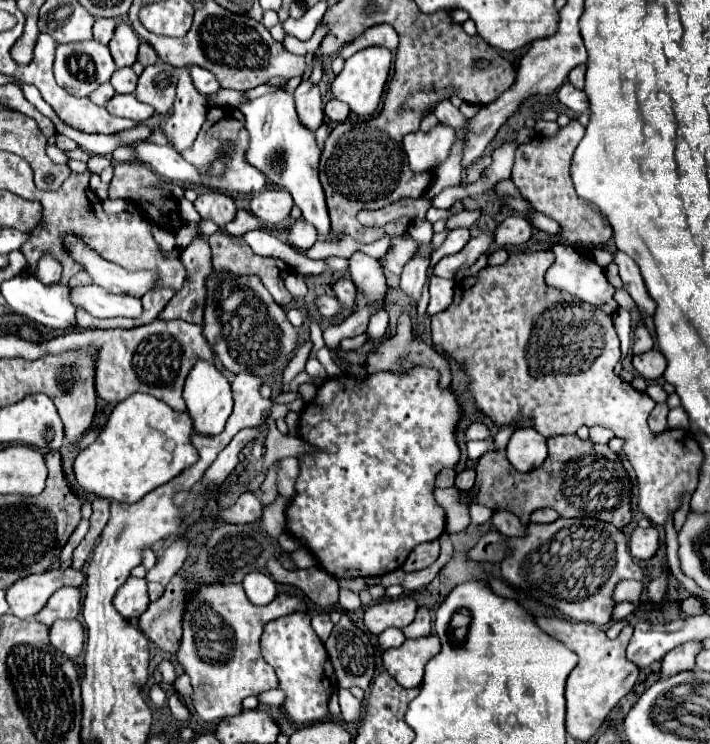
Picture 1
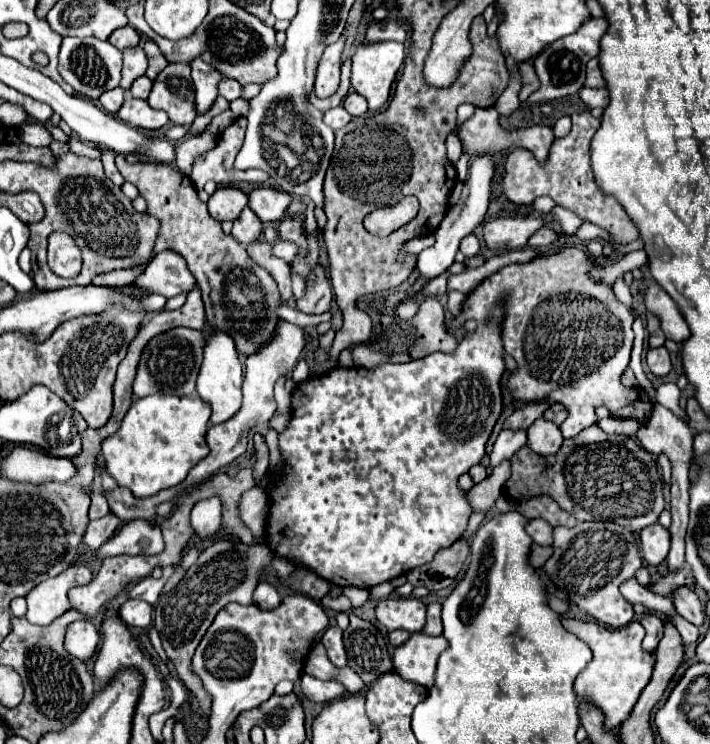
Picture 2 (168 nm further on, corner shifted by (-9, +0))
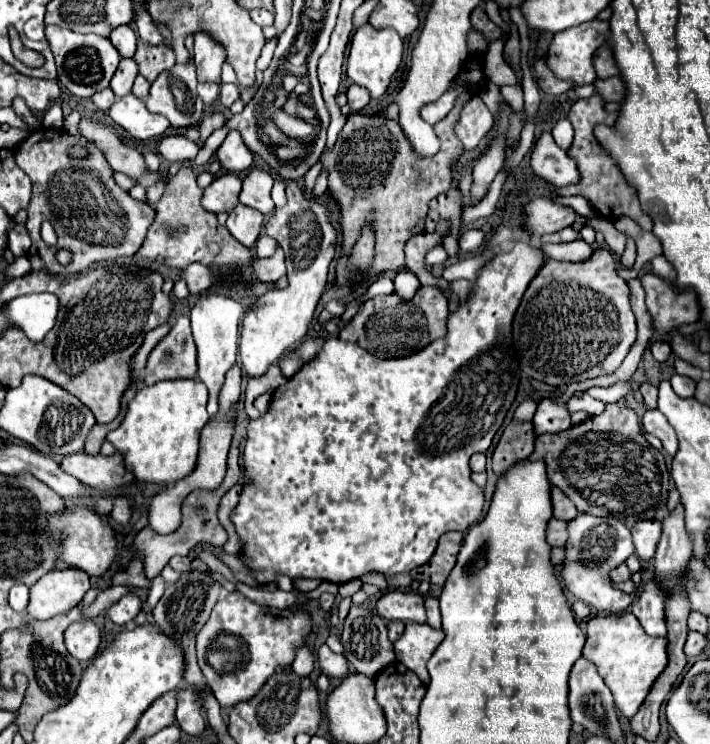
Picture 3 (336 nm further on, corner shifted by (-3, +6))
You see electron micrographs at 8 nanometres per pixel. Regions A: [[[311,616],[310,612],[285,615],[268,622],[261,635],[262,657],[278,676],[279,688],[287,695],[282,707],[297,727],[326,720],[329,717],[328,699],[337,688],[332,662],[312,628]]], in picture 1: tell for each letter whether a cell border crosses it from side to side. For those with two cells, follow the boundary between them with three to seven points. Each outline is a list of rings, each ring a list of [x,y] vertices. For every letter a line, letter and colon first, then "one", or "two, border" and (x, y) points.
A: one

